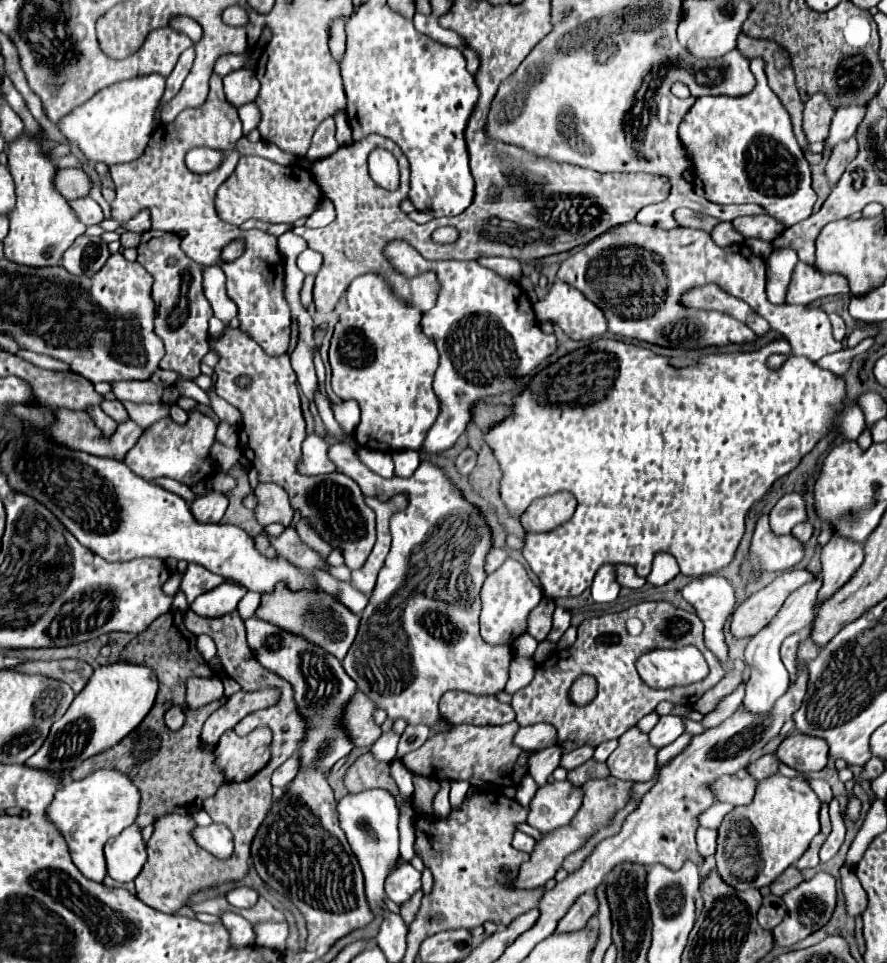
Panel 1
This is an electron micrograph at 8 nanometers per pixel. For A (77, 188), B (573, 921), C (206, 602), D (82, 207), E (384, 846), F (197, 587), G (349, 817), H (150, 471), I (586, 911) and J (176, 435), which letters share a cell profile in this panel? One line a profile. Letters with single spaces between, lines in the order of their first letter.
A
B I
C
D
E G
F
H J

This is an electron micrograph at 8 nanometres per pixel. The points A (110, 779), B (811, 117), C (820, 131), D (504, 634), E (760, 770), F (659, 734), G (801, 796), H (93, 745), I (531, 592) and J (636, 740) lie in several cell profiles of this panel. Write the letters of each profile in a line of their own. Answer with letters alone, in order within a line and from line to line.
A
B C
D I
E
F
G
H
J

